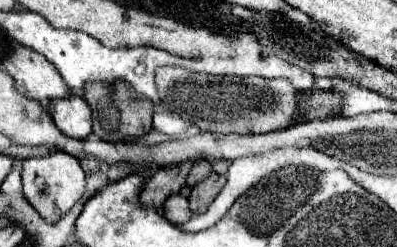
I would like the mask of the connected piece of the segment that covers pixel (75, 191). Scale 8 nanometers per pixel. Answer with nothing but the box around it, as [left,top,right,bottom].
[23,151,85,223]

